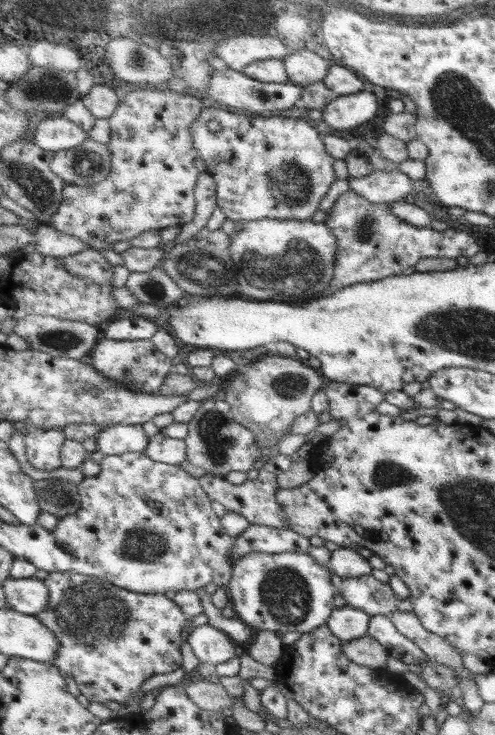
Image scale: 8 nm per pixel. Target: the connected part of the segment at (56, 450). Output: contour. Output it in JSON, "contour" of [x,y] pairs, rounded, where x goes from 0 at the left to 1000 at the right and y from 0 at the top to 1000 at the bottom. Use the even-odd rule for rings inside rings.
{"contour":[[[63,582],[48,592],[55,624],[71,637],[105,641],[129,634],[125,614],[135,596],[125,584]]]}

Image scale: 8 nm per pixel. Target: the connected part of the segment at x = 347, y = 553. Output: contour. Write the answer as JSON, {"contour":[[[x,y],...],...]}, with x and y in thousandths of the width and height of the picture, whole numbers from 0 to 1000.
{"contour":[[[687,744],[671,751],[669,762],[661,767],[683,788],[723,784],[756,782],[762,777],[752,773],[745,759],[737,759],[713,746]]]}

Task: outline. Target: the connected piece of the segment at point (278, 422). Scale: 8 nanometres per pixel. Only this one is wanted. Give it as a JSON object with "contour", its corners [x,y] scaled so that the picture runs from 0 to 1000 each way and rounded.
{"contour":[[[549,483],[491,501],[453,532],[481,574],[515,592],[529,614],[556,616],[562,604],[592,588],[602,566],[630,559],[634,536],[655,532],[661,522],[663,516],[648,503],[614,495],[606,487]]]}

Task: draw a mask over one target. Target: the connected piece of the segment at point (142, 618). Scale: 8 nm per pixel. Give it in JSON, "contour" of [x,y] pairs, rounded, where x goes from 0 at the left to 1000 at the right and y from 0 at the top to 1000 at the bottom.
{"contour":[[[158,778],[99,780],[91,790],[101,799],[101,824],[81,833],[77,841],[115,861],[125,875],[111,905],[127,917],[149,920],[164,943],[184,955],[214,959],[232,954],[253,959],[261,950],[287,940],[299,922],[343,917],[374,906],[368,879],[376,872],[372,861],[382,839],[356,816],[327,807],[267,805],[226,795],[222,789],[170,784]]]}

